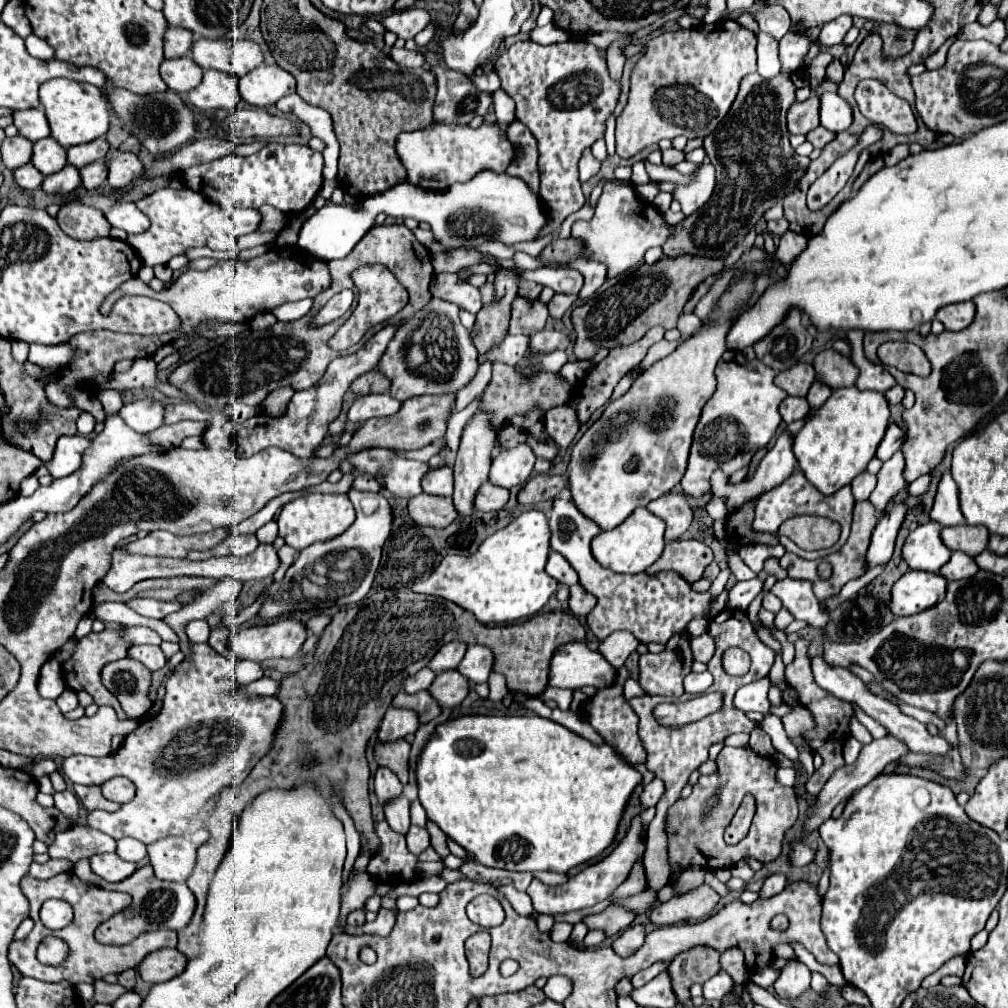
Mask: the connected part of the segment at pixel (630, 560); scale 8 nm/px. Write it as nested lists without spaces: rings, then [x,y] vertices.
[[[646,507],[634,509],[634,513],[618,525],[618,529],[608,529],[600,531],[598,537],[592,541],[592,553],[594,559],[616,573],[642,573],[646,571],[662,553],[666,541],[664,541],[664,521],[652,515]]]

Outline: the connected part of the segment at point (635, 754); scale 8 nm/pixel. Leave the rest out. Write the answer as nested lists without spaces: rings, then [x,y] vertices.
[[[622,667],[618,669],[618,679],[612,687],[608,689],[600,689],[590,701],[588,705],[582,709],[582,713],[586,713],[590,725],[596,729],[596,733],[600,733],[606,743],[628,763],[644,763],[644,747],[638,739],[638,715],[630,709],[630,705],[624,701],[624,695],[622,695],[622,683],[624,679],[628,679],[628,671]]]

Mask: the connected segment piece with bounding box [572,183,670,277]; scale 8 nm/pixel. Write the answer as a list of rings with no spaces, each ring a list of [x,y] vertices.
[[[606,183],[604,191],[594,207],[594,217],[590,221],[576,221],[572,225],[572,237],[584,239],[588,247],[588,257],[594,261],[604,261],[608,265],[608,277],[616,277],[622,271],[644,259],[646,249],[662,247],[670,235],[670,227],[652,209],[652,205],[642,203],[634,187],[618,187],[614,183]]]

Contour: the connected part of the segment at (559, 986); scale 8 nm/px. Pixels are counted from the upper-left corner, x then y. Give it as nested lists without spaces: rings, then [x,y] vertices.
[[[555,975],[548,978],[543,991],[549,999],[564,1001],[568,993],[572,992],[572,982],[564,976]]]

